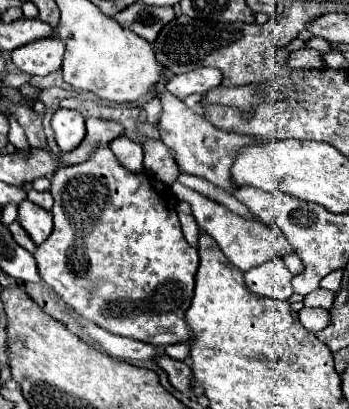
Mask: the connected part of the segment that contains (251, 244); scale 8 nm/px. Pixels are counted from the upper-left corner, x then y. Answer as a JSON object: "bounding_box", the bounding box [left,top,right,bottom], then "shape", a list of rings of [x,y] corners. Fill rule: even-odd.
{"bounding_box":[171,181,293,271],"shape":[[[177,181],[171,185],[171,189],[173,189],[173,193],[177,197],[181,197],[183,201],[187,201],[191,205],[195,221],[201,227],[201,231],[205,231],[207,235],[211,235],[219,243],[219,247],[225,253],[225,257],[235,267],[239,267],[241,271],[249,271],[251,267],[257,267],[259,263],[265,263],[269,259],[275,259],[275,257],[281,257],[281,255],[293,251],[291,245],[287,243],[285,235],[281,233],[281,229],[269,227],[269,225],[265,225],[261,221],[243,219],[243,217],[235,215],[233,211],[229,211],[225,205],[221,205],[221,203],[217,203],[217,201],[213,201],[213,199],[197,193],[197,191],[191,191],[191,189],[187,189],[185,185],[181,185]]]}

